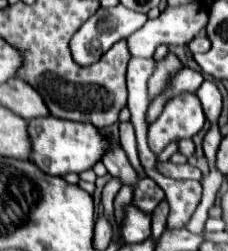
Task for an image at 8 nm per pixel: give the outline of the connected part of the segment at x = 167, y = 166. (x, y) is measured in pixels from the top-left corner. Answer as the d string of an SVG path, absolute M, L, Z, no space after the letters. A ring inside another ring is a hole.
M170 161L166 163L156 163L156 169L166 175L166 177L172 177L172 179L202 179L202 173L198 167L190 165L190 163L184 163L184 165L174 165Z

